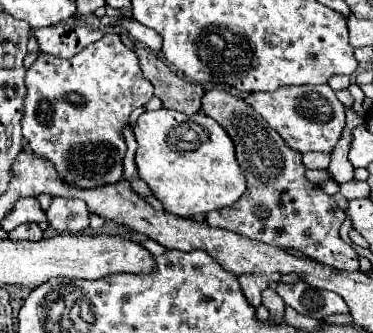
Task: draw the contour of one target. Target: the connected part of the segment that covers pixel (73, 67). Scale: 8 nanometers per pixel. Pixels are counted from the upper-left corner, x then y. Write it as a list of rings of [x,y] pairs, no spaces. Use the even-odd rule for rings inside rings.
[[[105,34],[101,40],[87,46],[81,54],[63,60],[51,54],[41,54],[37,62],[27,70],[27,96],[25,96],[25,116],[23,136],[35,156],[49,160],[61,180],[79,188],[99,188],[105,184],[115,184],[123,178],[123,156],[125,140],[121,130],[129,124],[129,114],[145,106],[153,96],[153,86],[143,78],[139,60],[133,50],[129,50],[119,34]]]

